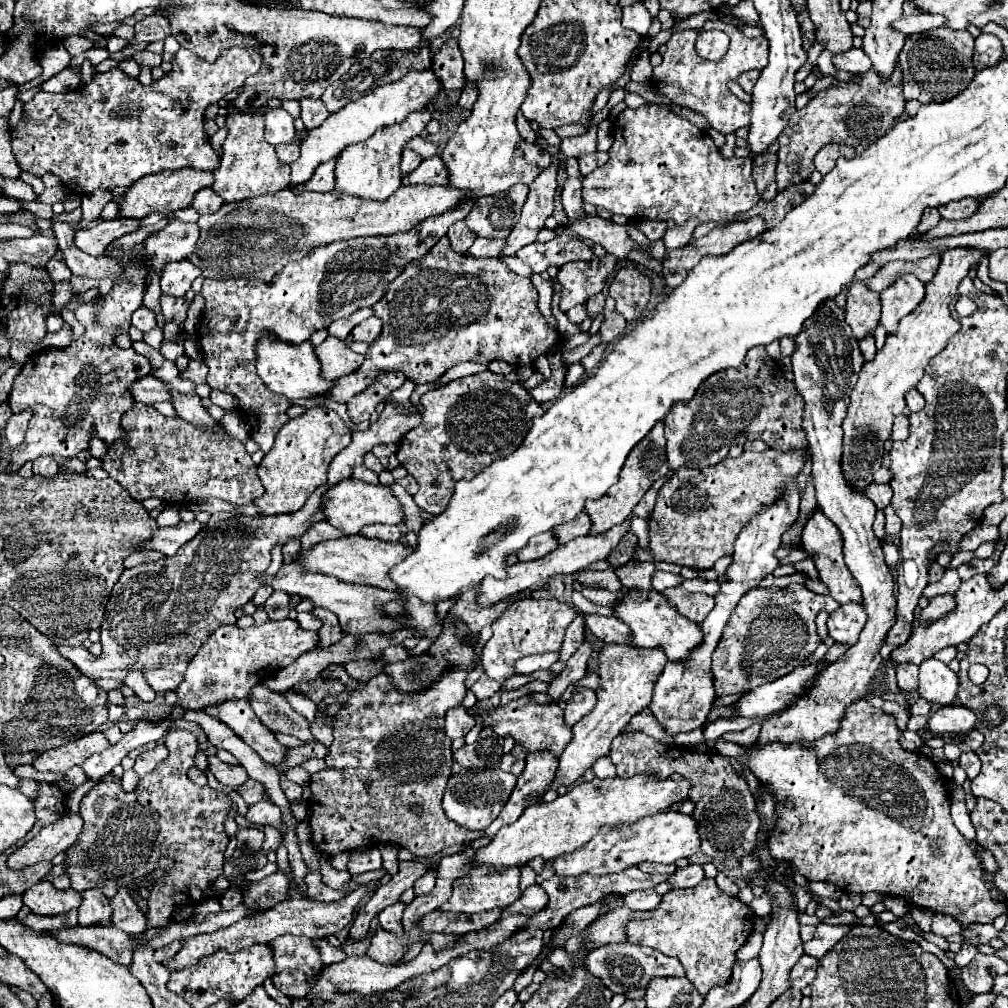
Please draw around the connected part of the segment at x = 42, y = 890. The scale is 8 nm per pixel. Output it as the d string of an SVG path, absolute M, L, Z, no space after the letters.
M44 880L44 882L30 886L22 894L22 902L34 914L54 916L54 914L62 914L62 912L68 912L72 908L78 908L80 902L82 902L82 896L78 892L74 892L72 888L58 890L58 888L52 886L52 882Z

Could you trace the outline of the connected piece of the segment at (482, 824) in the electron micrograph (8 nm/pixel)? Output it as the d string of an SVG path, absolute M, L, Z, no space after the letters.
M462 768L458 774L452 774L448 780L442 800L444 812L446 816L450 816L450 820L454 820L456 824L468 830L484 830L494 822L494 818L506 806L514 784L516 776L500 768Z

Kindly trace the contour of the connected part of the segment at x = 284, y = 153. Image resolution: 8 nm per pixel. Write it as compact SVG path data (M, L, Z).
M294 142L294 144L282 144L282 146L276 146L276 152L278 152L278 158L286 164L292 164L298 156L300 156L300 144Z

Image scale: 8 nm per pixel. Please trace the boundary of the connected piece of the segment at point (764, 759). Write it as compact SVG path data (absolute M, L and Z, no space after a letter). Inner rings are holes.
M858 700L852 704L842 720L842 728L836 734L826 734L822 740L818 740L812 748L798 748L798 744L768 744L762 748L748 748L746 756L746 766L758 776L760 782L770 784L770 790L774 792L778 800L778 814L780 822L774 828L770 836L770 854L776 860L790 860L802 876L806 876L810 882L820 880L820 882L830 882L838 886L844 892L854 892L854 894L866 894L866 892L880 892L880 894L890 894L890 896L902 896L910 906L920 906L932 912L948 914L956 918L962 926L968 926L972 922L992 922L998 914L1006 912L1004 902L994 902L988 894L988 888L984 886L982 880L982 866L972 848L968 846L966 838L958 832L950 818L950 800L948 800L948 790L946 790L946 780L936 772L934 764L924 758L920 752L906 752L900 746L900 736L902 732L896 726L896 716L888 714L880 708L874 708L868 700Z

